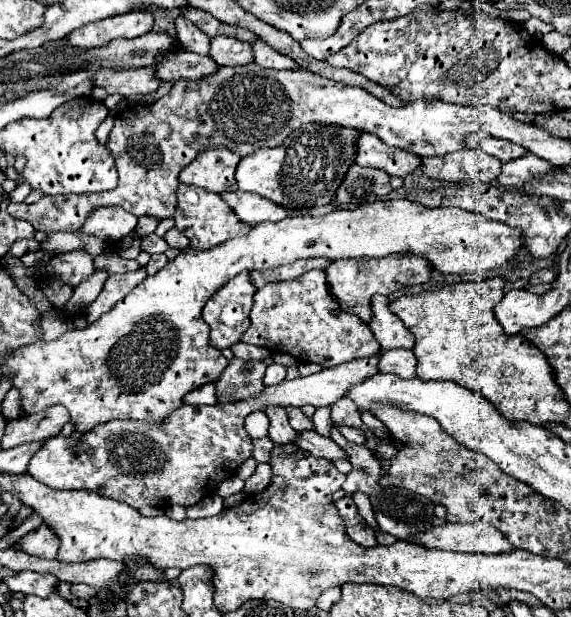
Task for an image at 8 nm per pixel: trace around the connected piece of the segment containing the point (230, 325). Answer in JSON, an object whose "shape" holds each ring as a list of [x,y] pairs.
{"shape":[[[243,271],[239,275],[235,275],[235,279],[231,279],[227,285],[223,285],[203,307],[203,319],[205,323],[211,327],[209,333],[209,345],[215,349],[227,349],[231,347],[235,341],[241,339],[243,331],[247,331],[250,325],[249,313],[251,311],[251,303],[253,303],[253,295],[255,295],[255,287],[249,281],[249,273]]]}

